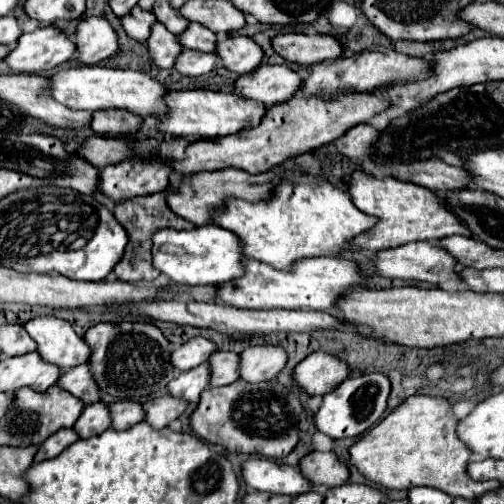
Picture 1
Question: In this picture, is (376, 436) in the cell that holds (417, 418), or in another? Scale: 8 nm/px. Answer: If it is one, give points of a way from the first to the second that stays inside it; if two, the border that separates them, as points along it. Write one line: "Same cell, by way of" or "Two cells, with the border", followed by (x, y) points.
Same cell, by way of (395, 418)

